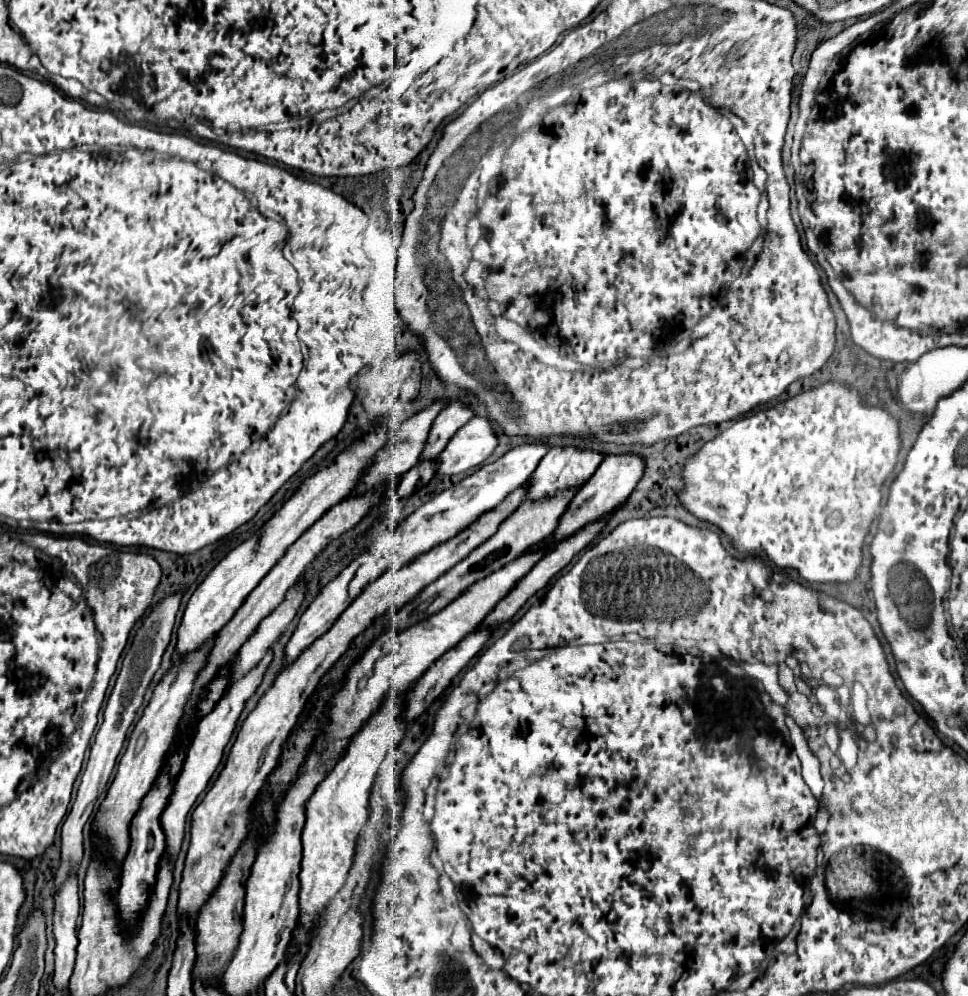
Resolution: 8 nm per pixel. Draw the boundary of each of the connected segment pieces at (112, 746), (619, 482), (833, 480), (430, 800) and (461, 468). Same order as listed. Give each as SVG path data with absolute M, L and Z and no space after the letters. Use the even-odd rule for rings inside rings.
M174 594L174 596L168 596L166 600L162 600L158 606L154 606L150 610L150 614L146 614L146 618L142 620L142 626L140 630L136 632L134 640L132 640L132 646L130 650L126 652L124 656L124 662L122 662L122 672L118 674L118 680L116 680L116 686L108 698L108 706L104 710L104 722L96 734L96 740L94 740L94 746L90 750L90 758L88 758L88 764L86 764L86 770L82 774L82 782L80 782L80 788L78 788L78 796L76 796L76 802L62 826L62 864L60 868L54 872L56 876L56 888L66 880L68 872L76 866L76 862L82 860L82 854L84 854L84 838L82 838L82 828L86 824L86 820L90 818L92 810L94 810L94 804L96 800L102 796L102 792L106 790L106 784L110 780L110 774L112 774L112 768L116 764L116 758L122 750L122 744L126 740L126 732L130 728L130 724L134 722L134 716L136 716L136 710L142 706L142 700L144 700L144 694L152 682L152 676L156 674L156 670L160 668L160 662L162 662L162 654L166 650L166 646L170 644L170 636L172 636L172 628L174 628L174 620L176 620L176 612L178 612L178 606L180 606L180 598L182 594Z
M622 454L622 456L608 456L604 458L604 462L598 466L596 474L576 492L576 496L572 498L568 510L560 516L560 522L556 526L556 532L552 532L552 536L548 536L548 540L542 540L540 544L530 546L530 550L542 550L542 548L550 548L566 538L570 538L572 534L580 532L582 528L586 528L588 524L602 520L604 516L608 516L610 512L614 512L620 504L626 502L628 494L634 490L636 482L640 480L644 472L644 462L640 460L640 456L634 454Z
M826 382L822 386L804 390L804 392L796 394L792 398L786 398L784 402L780 402L780 404L768 408L768 410L758 410L758 412L754 412L750 416L744 416L736 424L732 424L730 428L720 432L716 438L704 442L702 448L696 454L692 454L686 460L686 464L682 466L682 470L680 470L680 480L684 482L684 488L678 492L678 500L680 500L680 506L686 512L690 512L692 516L696 516L698 520L714 524L716 528L720 528L730 538L730 544L740 554L748 554L748 552L760 550L760 552L764 552L768 556L772 566L776 566L780 570L796 570L798 576L802 576L808 582L850 584L856 578L858 568L862 566L862 560L864 560L862 558L864 538L870 532L872 520L880 512L880 502L882 502L882 494L880 492L882 492L882 486L884 486L886 478L896 468L900 448L902 448L902 438L900 438L900 420L898 418L894 418L882 406L868 406L868 404L864 404L862 396L860 396L860 392L856 388L848 388L844 382ZM800 474L810 474L810 478L804 480Z
M431 783L426 790L426 801L425 807L426 810L426 821L431 822L434 816L434 804L435 804L435 795L436 795L436 785Z
M474 416L464 424L438 456L436 478L464 474L482 464L496 448L496 430L486 418Z

